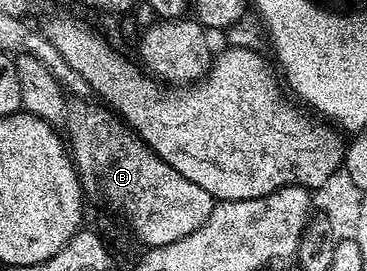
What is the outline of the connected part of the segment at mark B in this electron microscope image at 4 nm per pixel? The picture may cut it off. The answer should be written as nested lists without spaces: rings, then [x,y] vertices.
[[[87,98],[72,99],[65,113],[65,140],[84,193],[116,208],[132,234],[147,248],[169,246],[169,242],[177,242],[177,238],[205,226],[217,203],[215,197],[201,190],[197,182],[189,182],[185,174],[177,174],[102,103],[91,102]]]

